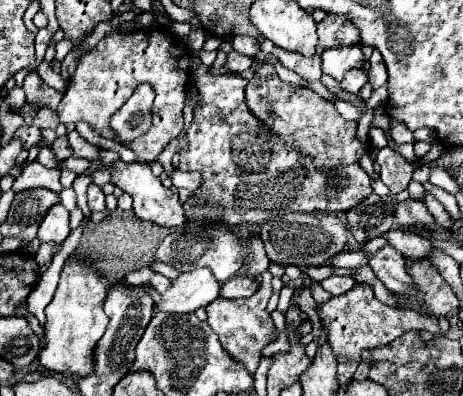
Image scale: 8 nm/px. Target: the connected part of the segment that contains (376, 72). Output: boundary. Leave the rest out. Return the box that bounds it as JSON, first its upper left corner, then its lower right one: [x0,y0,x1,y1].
[369,50,387,88]

